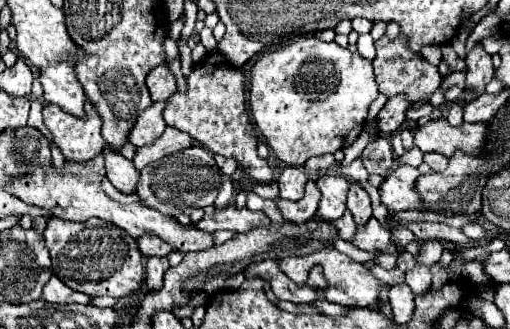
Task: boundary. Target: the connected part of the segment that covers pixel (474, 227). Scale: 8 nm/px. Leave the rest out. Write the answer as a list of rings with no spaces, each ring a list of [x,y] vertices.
[[[469,223],[469,225],[465,225],[463,227],[463,233],[467,235],[467,237],[471,237],[471,239],[475,239],[475,241],[481,241],[481,239],[485,239],[485,235],[487,235],[487,231],[485,231],[485,227],[483,225],[479,225],[479,223]]]

